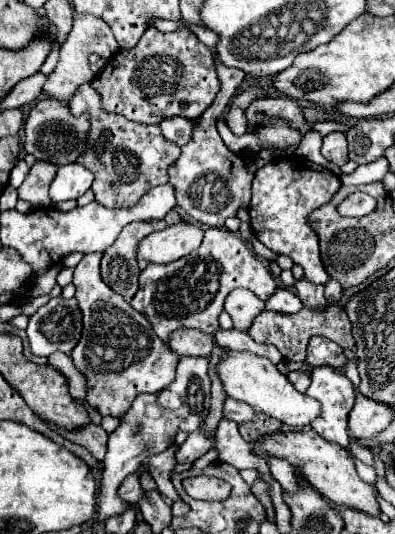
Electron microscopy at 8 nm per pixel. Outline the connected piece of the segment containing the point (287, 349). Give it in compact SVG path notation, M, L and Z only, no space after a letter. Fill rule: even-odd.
M327 304L323 310L301 308L295 314L263 310L253 320L253 324L247 330L247 334L255 342L277 346L277 350L283 354L283 358L285 360L293 360L293 362L303 362L305 360L305 348L307 348L307 342L309 342L311 336L325 336L325 338L337 342L341 348L353 348L355 346L355 340L351 336L351 322L349 322L345 310L341 310L337 304Z

